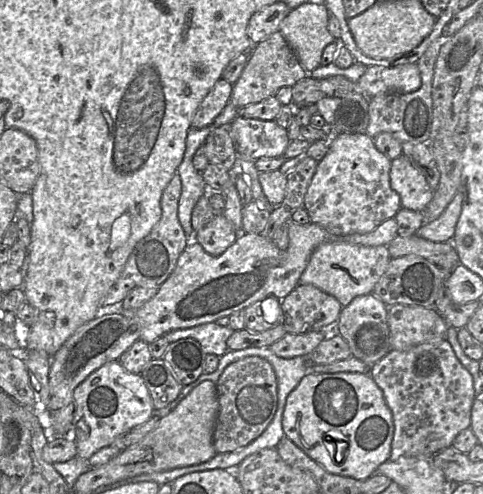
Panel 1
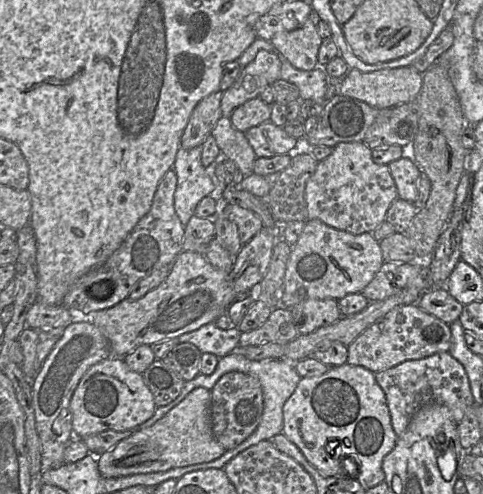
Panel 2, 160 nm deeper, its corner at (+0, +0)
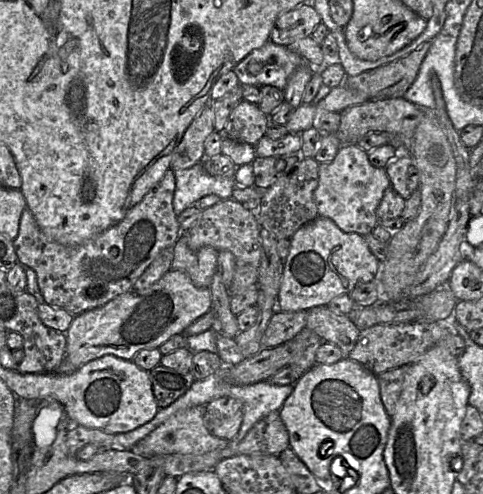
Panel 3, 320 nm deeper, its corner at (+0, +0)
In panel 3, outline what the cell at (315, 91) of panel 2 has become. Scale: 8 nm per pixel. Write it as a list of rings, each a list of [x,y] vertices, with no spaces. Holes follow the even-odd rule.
[[[268,40],[261,48],[250,52],[233,69],[241,85],[262,87],[271,85],[283,90],[291,74],[301,65],[308,64],[302,56],[287,46]],[[250,63],[261,63],[262,70],[256,75],[248,71]]]

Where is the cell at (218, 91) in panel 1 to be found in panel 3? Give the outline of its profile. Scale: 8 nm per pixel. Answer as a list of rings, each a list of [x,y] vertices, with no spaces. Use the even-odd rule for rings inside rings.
[[[211,101],[194,118],[184,133],[171,161],[172,170],[187,169],[205,159],[205,142],[215,131],[215,113]]]

